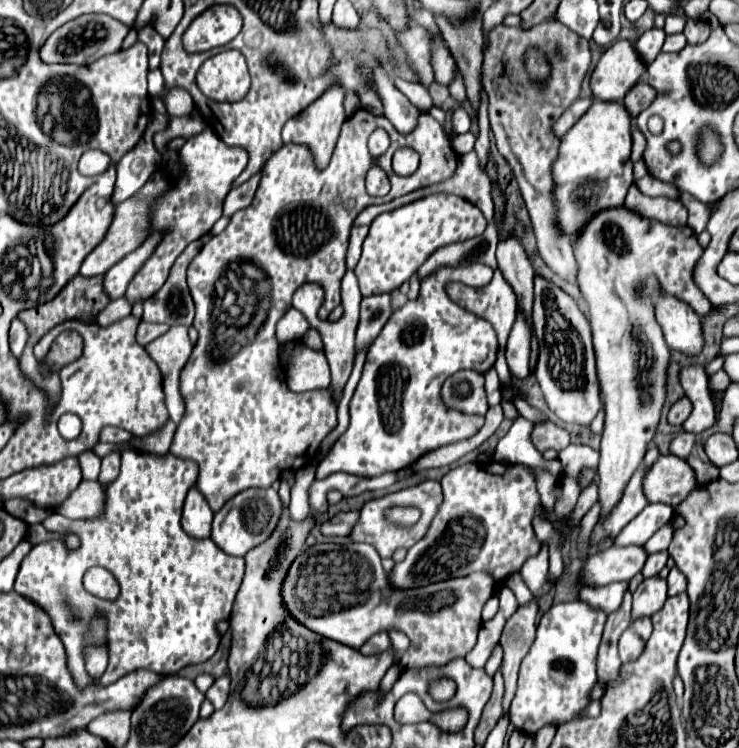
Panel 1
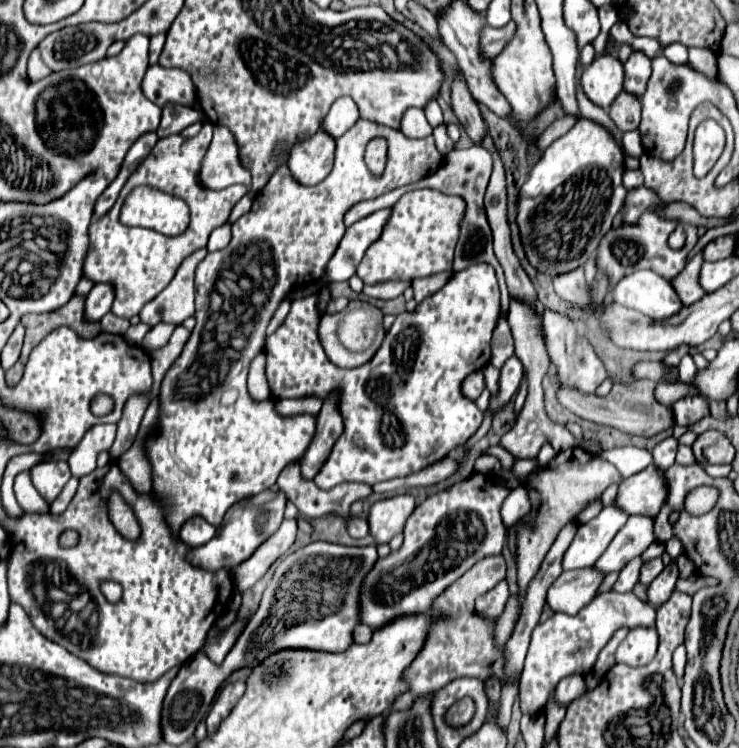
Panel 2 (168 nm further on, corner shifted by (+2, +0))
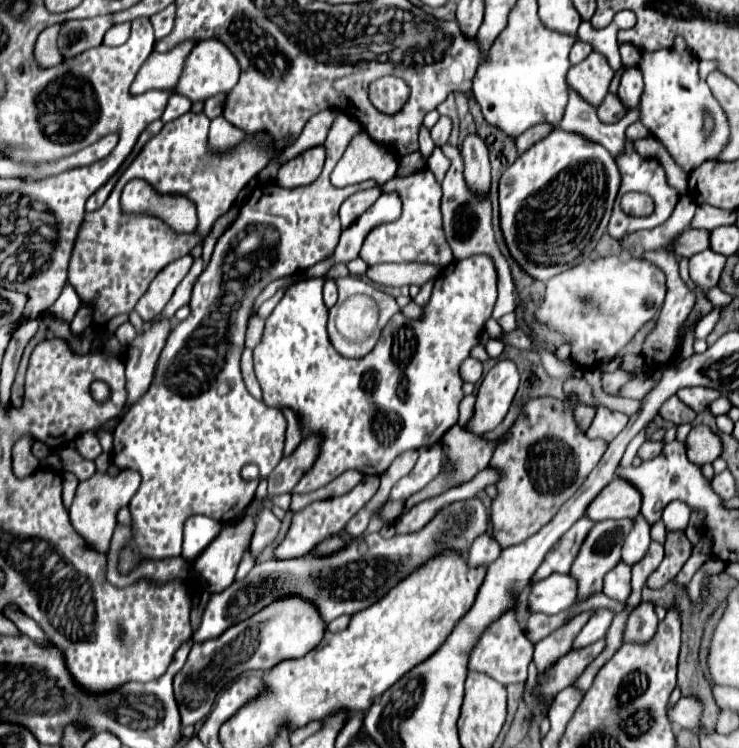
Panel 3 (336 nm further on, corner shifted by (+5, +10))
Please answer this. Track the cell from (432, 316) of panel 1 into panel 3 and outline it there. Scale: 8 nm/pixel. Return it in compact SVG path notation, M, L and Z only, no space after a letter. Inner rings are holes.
M471 256L471 258L459 260L459 262L451 262L451 264L445 266L445 270L439 274L439 280L435 280L433 296L431 296L429 304L423 308L425 314L423 314L421 320L409 320L409 318L405 318L401 312L393 314L391 320L387 322L387 326L383 328L381 338L377 340L375 348L373 348L367 356L357 358L357 360L351 360L351 358L341 356L341 354L333 348L333 344L331 344L331 340L329 340L329 336L327 336L327 314L329 314L329 312L327 312L327 306L325 306L323 294L321 294L323 282L325 282L325 278L309 278L309 280L303 280L303 282L293 284L293 286L285 292L285 296L281 298L281 302L275 306L275 310L273 310L271 316L267 318L263 338L261 338L261 342L255 346L255 356L253 356L253 360L255 360L255 376L257 376L259 384L261 384L261 390L263 390L263 402L265 402L267 406L271 406L271 408L289 408L289 410L293 410L293 412L297 414L299 422L303 422L303 424L301 424L301 434L303 434L303 438L307 438L307 436L311 436L311 434L315 434L315 432L319 432L317 436L323 438L323 440L319 440L319 456L315 458L313 466L307 470L307 474L303 474L303 478L299 480L299 484L293 488L293 494L313 492L313 490L325 486L327 482L331 482L333 478L337 478L339 474L343 474L345 470L359 470L359 472L363 472L363 474L383 474L383 472L389 468L389 464L391 464L399 454L403 454L403 452L407 452L407 450L419 450L419 448L423 448L423 446L433 446L433 444L437 444L437 442L443 438L443 434L445 434L451 426L455 426L457 420L459 420L459 402L463 400L463 390L461 390L463 380L461 380L461 376L459 376L459 364L461 364L461 360L465 360L465 358L469 356L471 348L479 344L479 334L481 334L481 330L485 328L485 320L491 318L493 304L495 304L495 300L497 300L497 274L495 274L495 268L493 268L493 262L491 262L489 256Z

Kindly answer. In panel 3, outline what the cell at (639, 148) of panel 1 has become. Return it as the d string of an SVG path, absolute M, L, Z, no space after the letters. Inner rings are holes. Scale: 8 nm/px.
M637 120L637 122L633 122L633 124L627 128L627 136L629 136L631 140L647 138L647 136L649 136L649 130L643 126L643 122L641 122L641 120Z

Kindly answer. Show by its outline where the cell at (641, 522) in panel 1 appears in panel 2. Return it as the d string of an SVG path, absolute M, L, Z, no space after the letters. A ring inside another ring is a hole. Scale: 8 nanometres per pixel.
M638 514L630 516L594 566L604 574L622 570L626 562L642 554L642 550L646 550L646 546L650 546L654 540L654 518Z

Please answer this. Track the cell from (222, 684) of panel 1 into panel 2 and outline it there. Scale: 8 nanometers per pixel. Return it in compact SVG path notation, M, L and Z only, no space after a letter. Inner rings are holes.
M244 682L226 684L226 686L218 692L218 696L216 696L216 700L214 700L212 708L210 708L210 714L206 716L208 732L214 732L214 730L218 728L218 724L226 718L226 714L234 708L234 704L238 702L238 698L240 698L242 694L244 694Z

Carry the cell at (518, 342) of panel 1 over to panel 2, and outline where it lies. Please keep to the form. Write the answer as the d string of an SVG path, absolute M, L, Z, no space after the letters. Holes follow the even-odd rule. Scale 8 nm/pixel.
M512 356L504 362L502 366L502 374L500 374L500 392L498 398L490 400L490 410L500 410L518 390L520 382L522 382L522 362L518 362L518 356Z

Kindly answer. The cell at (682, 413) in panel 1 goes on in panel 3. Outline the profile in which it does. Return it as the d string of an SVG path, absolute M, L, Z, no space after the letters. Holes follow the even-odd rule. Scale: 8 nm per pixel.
M681 388L677 392L677 396L687 406L691 406L695 412L703 412L713 400L717 400L721 396L721 392L713 390L713 388Z

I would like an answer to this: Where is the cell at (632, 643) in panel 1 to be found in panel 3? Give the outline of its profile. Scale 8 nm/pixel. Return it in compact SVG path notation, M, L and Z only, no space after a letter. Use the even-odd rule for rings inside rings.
M641 602L627 620L623 642L647 642L655 634L657 622L653 602Z

